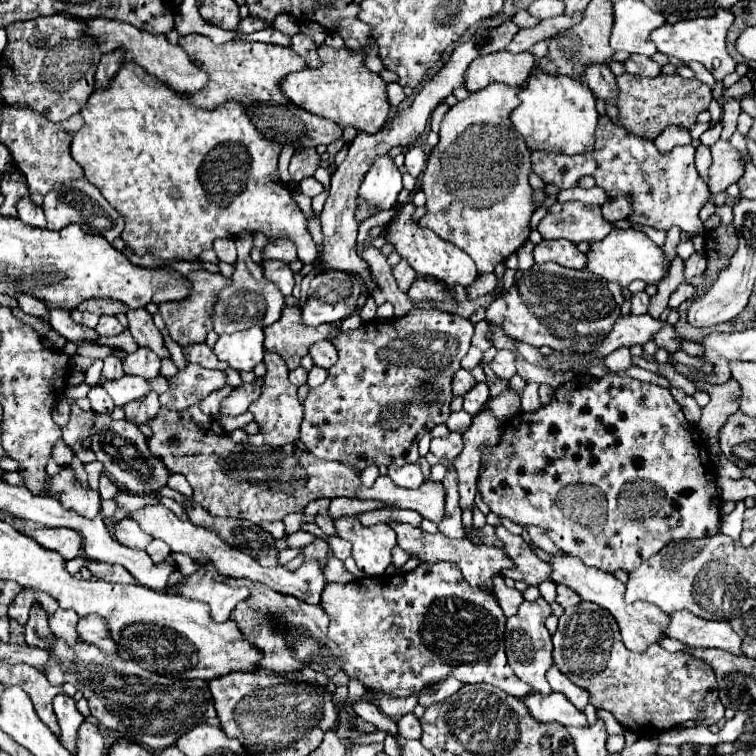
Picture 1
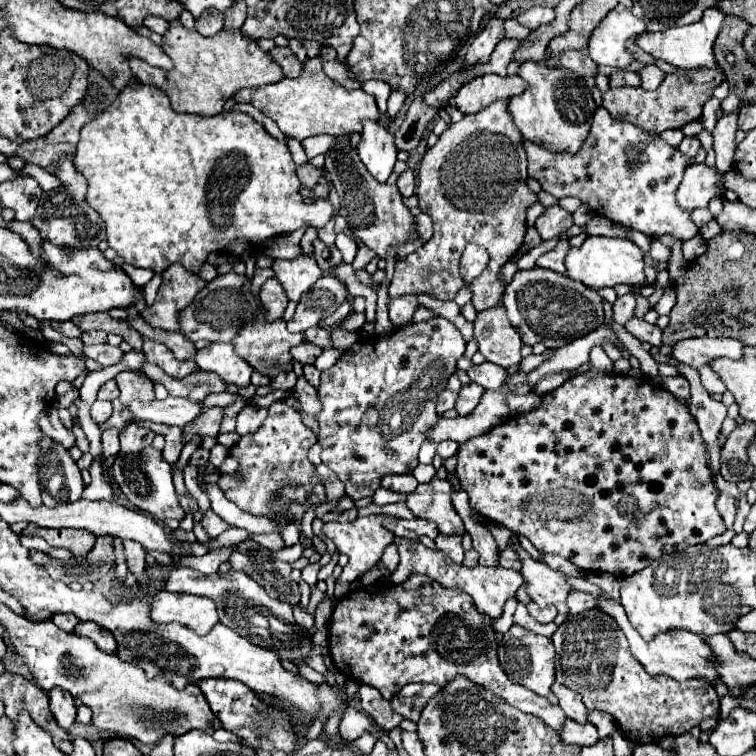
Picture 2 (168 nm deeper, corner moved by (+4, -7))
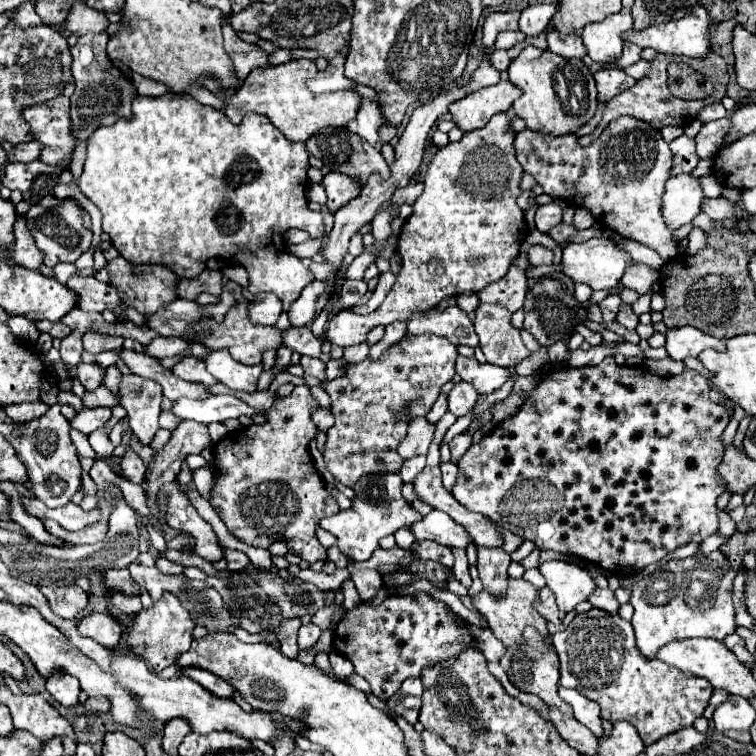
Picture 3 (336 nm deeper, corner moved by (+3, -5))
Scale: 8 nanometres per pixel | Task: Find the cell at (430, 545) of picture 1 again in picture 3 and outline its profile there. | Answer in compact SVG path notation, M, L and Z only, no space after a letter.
M508 577L508 589L506 589L506 595L502 597L494 597L490 593L486 593L486 589L482 589L478 595L472 595L472 605L484 615L484 619L488 621L488 627L494 631L494 635L504 643L504 645L512 645L512 643L520 643L520 635L522 635L522 629L526 625L532 625L536 627L544 637L548 637L548 631L546 631L546 619L540 617L536 613L536 609L532 607L534 599L538 599L538 591L534 585L530 585L528 581L524 579L512 579Z

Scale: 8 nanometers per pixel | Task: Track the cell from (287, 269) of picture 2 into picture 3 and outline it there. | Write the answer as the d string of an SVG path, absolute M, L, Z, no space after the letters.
M164 93L162 97L136 97L132 101L132 117L124 119L118 117L118 121L110 127L98 127L90 139L88 139L88 155L86 155L86 163L84 163L84 171L78 177L78 187L80 191L102 211L104 221L102 221L102 229L110 235L112 245L118 249L118 253L130 261L130 263L162 263L162 265L170 265L176 275L184 277L184 279L192 279L198 277L198 273L202 273L206 261L210 257L222 257L228 261L234 261L238 265L244 265L250 273L250 293L262 293L262 291L270 291L274 293L282 303L284 303L284 311L290 309L290 305L300 297L300 291L312 283L312 273L308 267L302 265L302 261L290 253L282 253L282 233L286 233L288 229L296 227L296 229L304 229L308 233L314 233L318 237L324 235L324 219L322 213L312 211L308 207L308 199L304 195L306 191L306 167L308 167L308 149L304 143L290 143L278 129L274 129L274 125L270 125L270 121L264 115L258 113L246 113L246 117L242 119L240 125L234 125L224 113L216 111L214 107L208 105L200 105L196 103L196 99L192 99L190 95L174 95L174 93Z

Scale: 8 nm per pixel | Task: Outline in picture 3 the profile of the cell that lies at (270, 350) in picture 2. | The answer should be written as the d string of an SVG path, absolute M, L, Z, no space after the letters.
M246 299L238 301L236 307L230 309L230 313L226 313L224 323L214 323L212 319L202 319L192 327L194 335L192 341L200 341L204 343L208 349L228 349L232 353L232 357L244 365L258 365L262 363L262 353L266 351L278 351L282 347L282 329L274 327L274 325L254 325L248 317L248 303Z

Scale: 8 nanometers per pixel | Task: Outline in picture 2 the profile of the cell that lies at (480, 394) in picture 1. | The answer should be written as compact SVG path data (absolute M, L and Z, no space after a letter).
M471 383L471 385L467 385L467 387L461 387L459 397L457 397L457 403L455 403L457 413L459 413L459 415L469 415L469 413L477 407L477 403L481 401L483 391L485 391L485 389L477 387L475 383Z

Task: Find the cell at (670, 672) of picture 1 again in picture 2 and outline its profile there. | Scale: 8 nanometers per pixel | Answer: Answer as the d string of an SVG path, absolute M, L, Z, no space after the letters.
M599 609L593 613L597 613L597 621L569 619L561 623L551 637L557 649L557 681L571 691L581 693L587 709L599 709L613 715L621 733L637 745L683 735L697 727L701 719L717 715L719 697L713 685L703 679L677 683L663 675L649 675L631 655L629 643L615 619Z

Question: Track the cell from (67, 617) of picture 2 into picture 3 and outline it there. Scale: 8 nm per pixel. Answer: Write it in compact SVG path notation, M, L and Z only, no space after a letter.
M58 585L58 587L40 587L46 595L50 609L64 619L76 619L76 615L88 605L88 595L78 585Z

